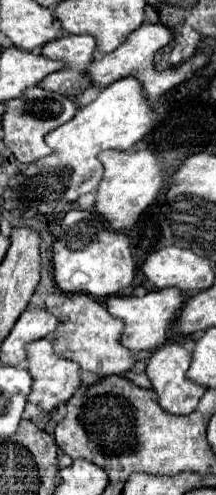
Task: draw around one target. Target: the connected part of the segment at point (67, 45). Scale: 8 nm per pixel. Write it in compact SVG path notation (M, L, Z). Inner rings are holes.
M67 34L67 36L61 36L59 40L47 42L39 52L51 60L63 62L61 70L41 80L39 86L43 90L73 98L91 86L89 78L85 76L85 70L91 64L93 52L95 52L95 40L91 36Z

